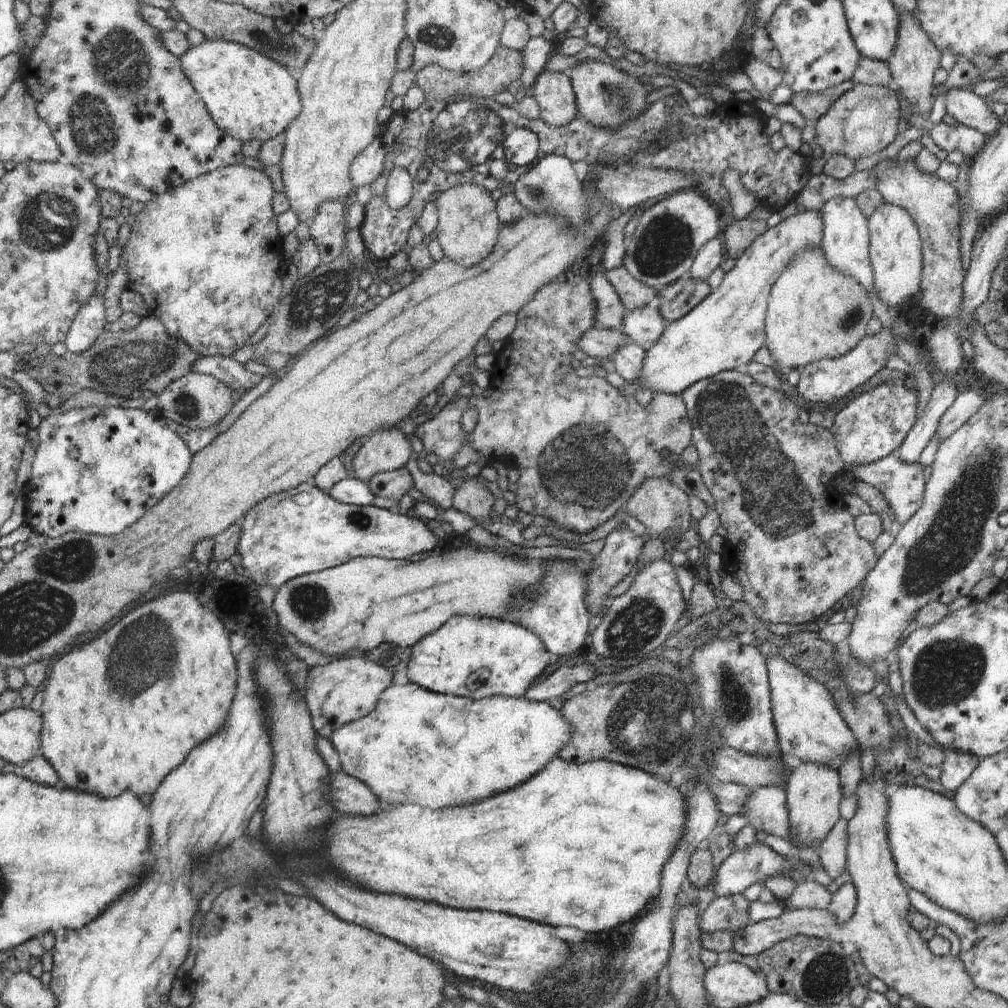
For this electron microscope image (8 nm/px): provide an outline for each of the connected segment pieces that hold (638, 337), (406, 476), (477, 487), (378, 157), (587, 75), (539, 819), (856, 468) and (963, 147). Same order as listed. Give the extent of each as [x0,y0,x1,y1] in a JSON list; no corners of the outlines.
[[620,306,667,343],[367,466,414,501],[453,477,496,524],[351,138,385,188],[563,59,650,129],[326,756,687,934],[848,455,927,529],[928,121,988,160]]

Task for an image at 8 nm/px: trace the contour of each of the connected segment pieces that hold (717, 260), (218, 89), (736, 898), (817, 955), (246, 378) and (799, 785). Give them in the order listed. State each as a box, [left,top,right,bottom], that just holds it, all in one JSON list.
[[687,236,726,282],[180,40,302,143],[699,894,751,934],[756,935,859,1005],[191,356,264,402],[785,762,843,849]]

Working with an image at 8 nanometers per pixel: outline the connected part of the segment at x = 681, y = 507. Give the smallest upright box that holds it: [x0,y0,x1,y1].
[624,479,693,537]

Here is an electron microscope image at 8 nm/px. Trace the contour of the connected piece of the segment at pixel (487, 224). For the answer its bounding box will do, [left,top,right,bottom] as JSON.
[433,184,502,267]

